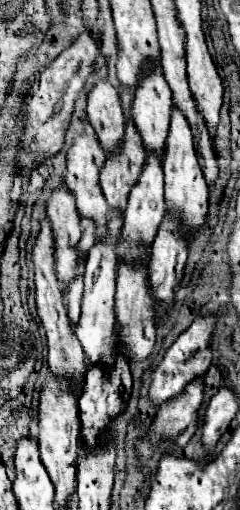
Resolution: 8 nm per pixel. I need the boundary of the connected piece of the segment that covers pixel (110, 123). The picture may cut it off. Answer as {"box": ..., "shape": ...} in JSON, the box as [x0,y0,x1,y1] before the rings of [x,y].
{"box":[88,79,124,151],"shape":[[[98,79],[88,93],[88,119],[106,151],[116,149],[124,135],[124,113],[118,91],[108,79]]]}

